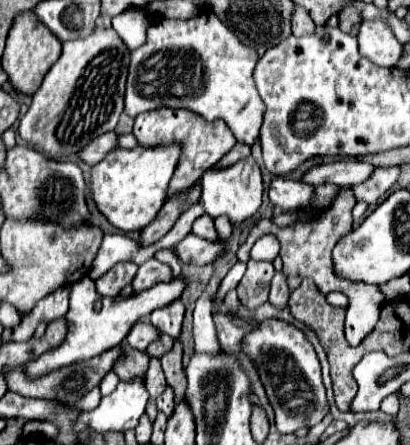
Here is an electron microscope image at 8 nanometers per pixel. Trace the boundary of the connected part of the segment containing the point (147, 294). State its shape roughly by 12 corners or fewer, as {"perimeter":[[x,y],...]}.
{"perimeter":[[184,276],[132,296],[72,284],[64,342],[22,366],[28,380],[118,346],[136,320],[180,298]]}

